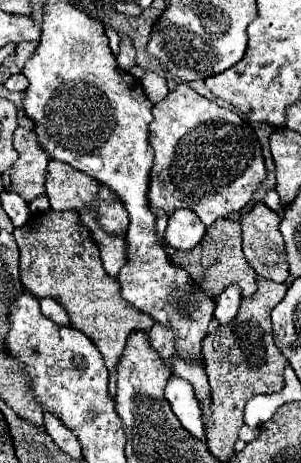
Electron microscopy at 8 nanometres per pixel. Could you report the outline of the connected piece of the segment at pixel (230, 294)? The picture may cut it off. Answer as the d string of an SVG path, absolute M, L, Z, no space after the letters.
M235 286L225 288L223 294L215 300L215 312L213 312L215 320L219 324L229 324L235 318L237 310L239 310L239 304L241 304L239 288L235 288Z

